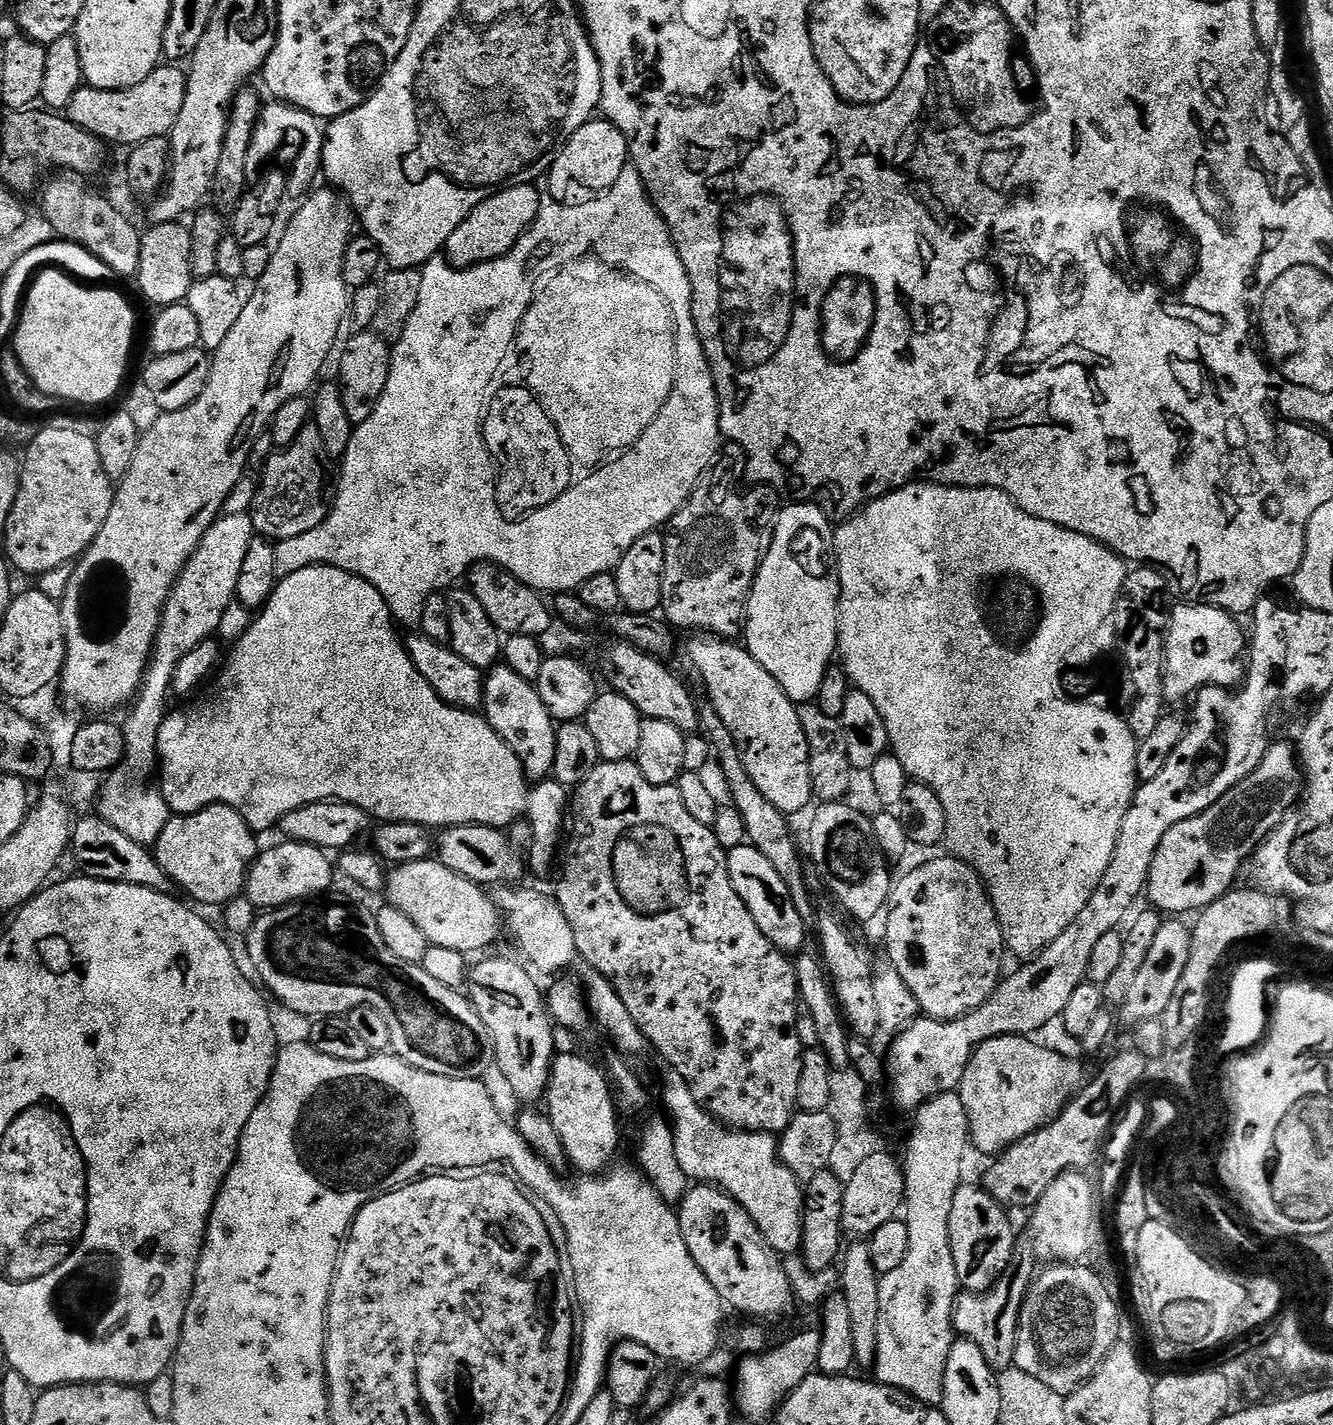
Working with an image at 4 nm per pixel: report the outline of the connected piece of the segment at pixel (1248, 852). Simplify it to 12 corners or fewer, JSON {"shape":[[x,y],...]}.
{"shape":[[1297,749],[1164,835],[1147,903],[1196,914],[1301,803]]}

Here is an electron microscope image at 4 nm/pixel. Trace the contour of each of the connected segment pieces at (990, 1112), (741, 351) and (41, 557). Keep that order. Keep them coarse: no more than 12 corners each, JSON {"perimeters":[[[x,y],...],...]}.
{"perimeters":[[[1028,1036],[979,1044],[958,1089],[971,1147],[1000,1154],[1086,1083]],[[780,201],[722,221],[724,345],[741,369],[786,342],[796,305]],[[41,427],[2,540],[39,578],[84,555],[114,482],[95,439]]]}

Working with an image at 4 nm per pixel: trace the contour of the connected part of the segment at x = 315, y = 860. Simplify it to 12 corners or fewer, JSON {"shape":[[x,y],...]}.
{"shape":[[297,840],[259,853],[246,897],[256,910],[311,901],[332,884],[323,848]]}

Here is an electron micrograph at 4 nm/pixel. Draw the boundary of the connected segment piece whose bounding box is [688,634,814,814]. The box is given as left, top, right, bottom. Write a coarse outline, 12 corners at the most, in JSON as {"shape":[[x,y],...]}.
{"shape":[[696,634],[688,660],[771,806],[814,797],[797,705],[747,647]]}

